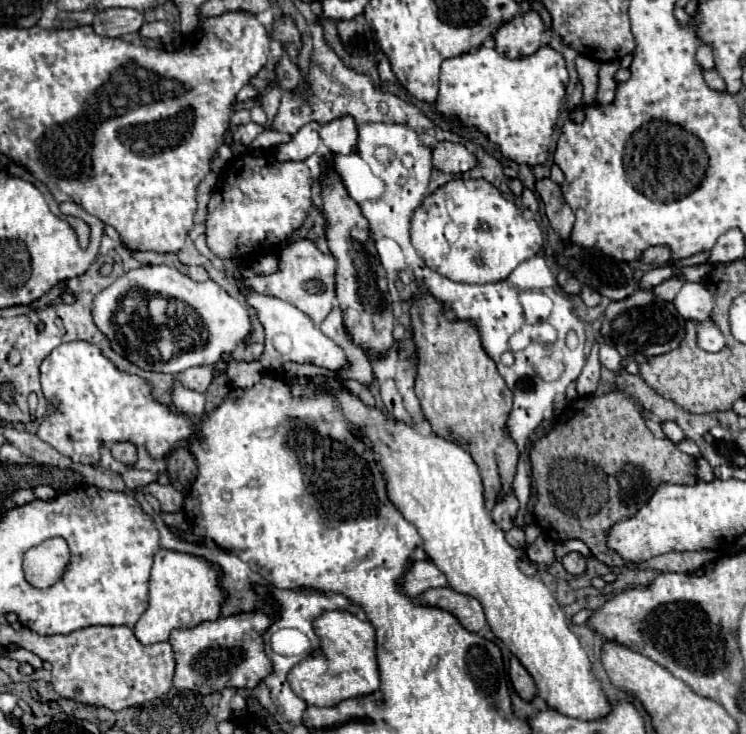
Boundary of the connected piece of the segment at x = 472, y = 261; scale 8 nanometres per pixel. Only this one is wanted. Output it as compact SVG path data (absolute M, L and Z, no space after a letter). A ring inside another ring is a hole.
M452 180L444 188L438 188L432 196L428 196L422 206L412 216L412 244L418 254L424 258L426 266L434 272L466 284L488 284L488 282L502 282L508 274L524 260L536 256L544 244L542 232L534 220L526 220L520 208L506 200L498 188L494 188L486 180ZM480 224L488 228L482 230Z

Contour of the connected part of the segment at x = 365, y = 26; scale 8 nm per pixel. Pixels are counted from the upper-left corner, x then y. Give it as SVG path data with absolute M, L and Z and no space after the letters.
M358 14L352 20L338 20L336 26L338 26L338 36L342 38L342 44L348 54L364 56L374 50L372 28L364 14Z

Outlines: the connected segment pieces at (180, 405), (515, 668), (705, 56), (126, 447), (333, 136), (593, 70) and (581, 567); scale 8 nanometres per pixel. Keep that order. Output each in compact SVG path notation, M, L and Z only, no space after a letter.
M176 377L173 379L171 395L173 405L178 408L180 414L200 416L204 412L204 394L190 392L190 390L182 388L182 384Z
M514 656L510 658L510 680L512 680L512 686L514 686L516 694L518 694L522 700L530 702L530 700L534 698L534 694L536 694L534 680L532 680L532 676L528 674L528 670L520 664L520 660L514 658Z
M702 44L702 46L698 48L696 60L698 60L698 64L702 64L702 68L704 68L704 70L710 70L710 68L714 68L714 50L712 50L710 46Z
M116 442L110 446L112 450L112 456L120 462L124 462L126 466L134 466L136 460L138 460L138 454L136 454L136 446L132 442Z
M340 116L330 124L322 124L320 128L322 142L334 154L352 154L358 148L358 128L352 116Z
M578 56L576 58L576 70L580 83L584 86L584 100L582 100L582 104L588 106L588 104L592 104L596 100L600 63L596 62L596 60L590 60L588 56Z
M578 552L566 554L562 558L562 564L564 564L566 572L570 572L570 574L582 574L586 570L586 558L582 554L578 554Z

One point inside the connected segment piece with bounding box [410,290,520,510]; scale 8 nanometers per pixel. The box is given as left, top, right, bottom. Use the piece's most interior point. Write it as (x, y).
(461, 392)

